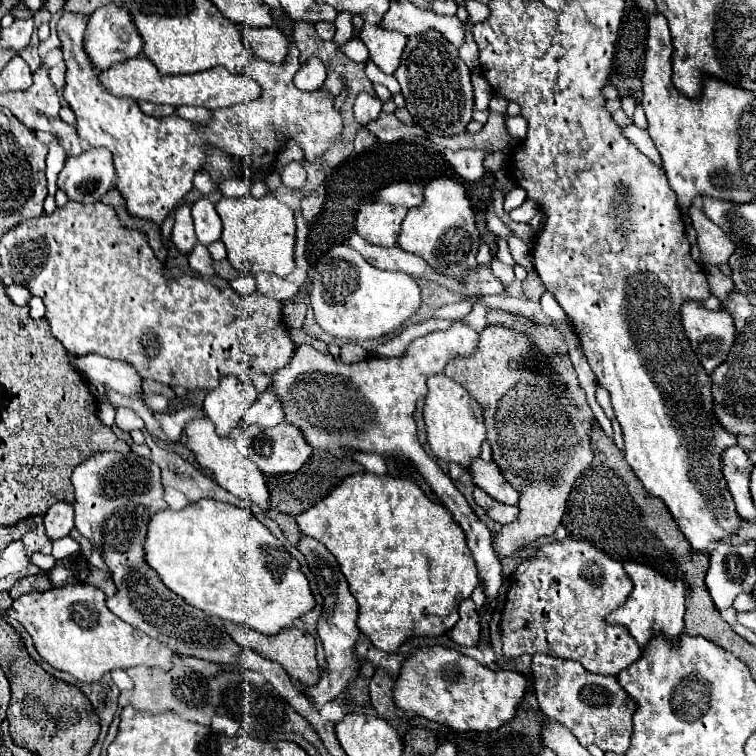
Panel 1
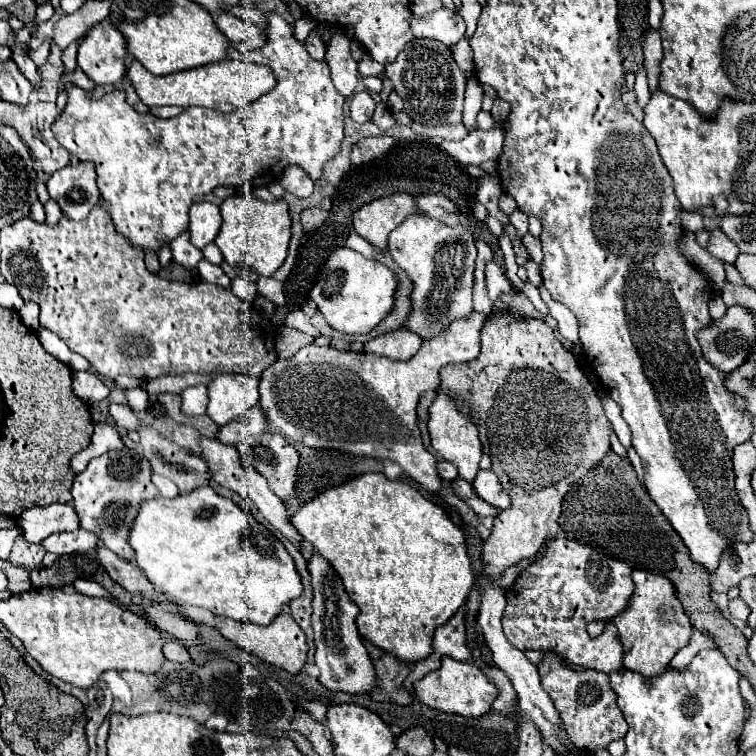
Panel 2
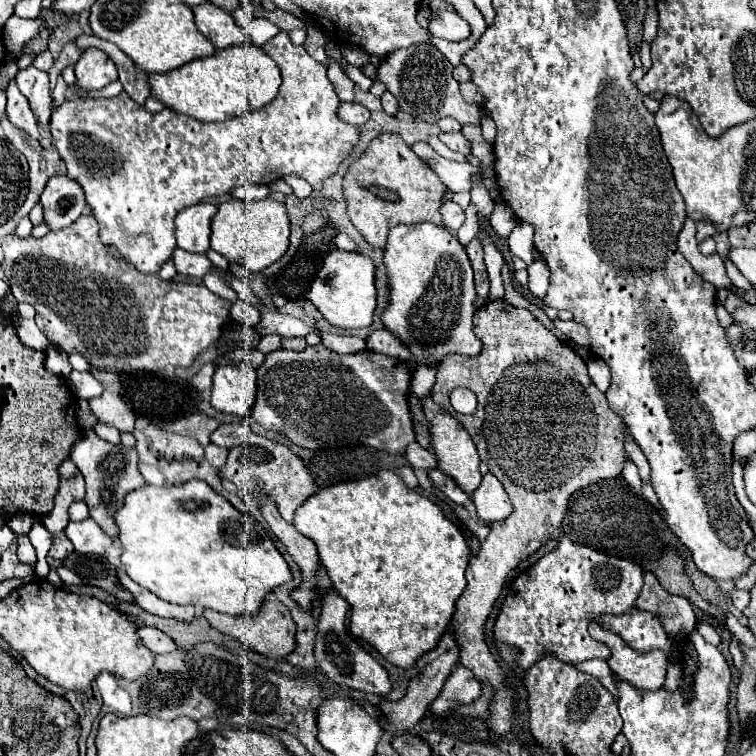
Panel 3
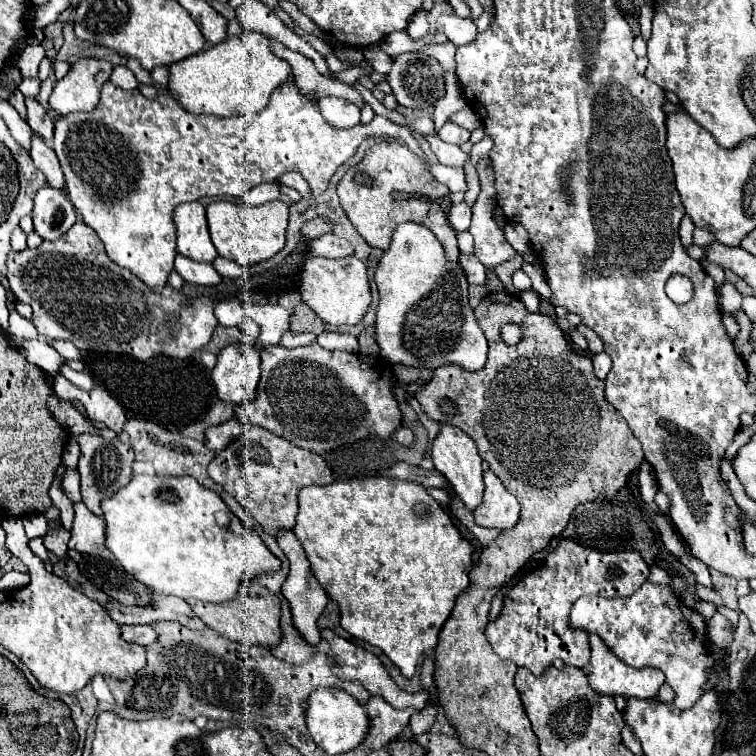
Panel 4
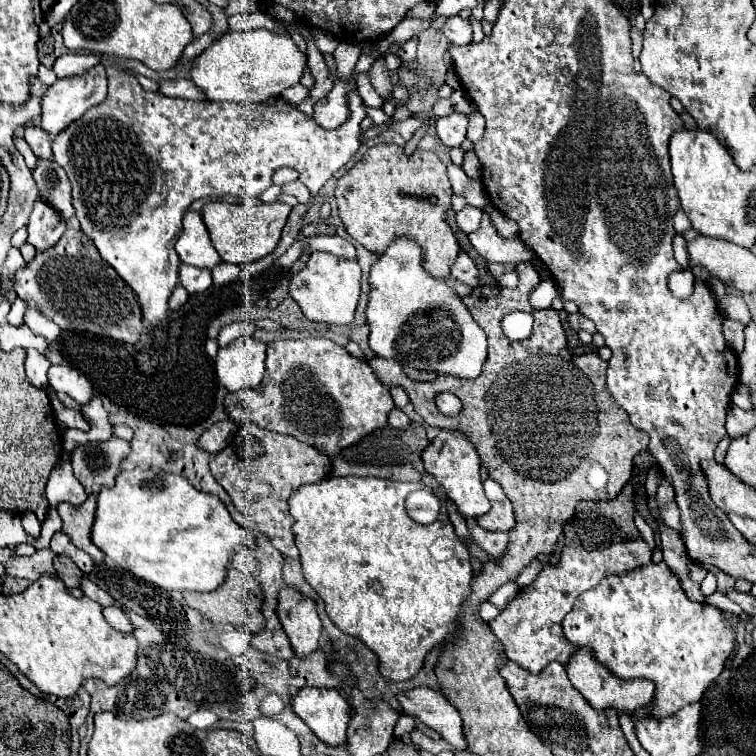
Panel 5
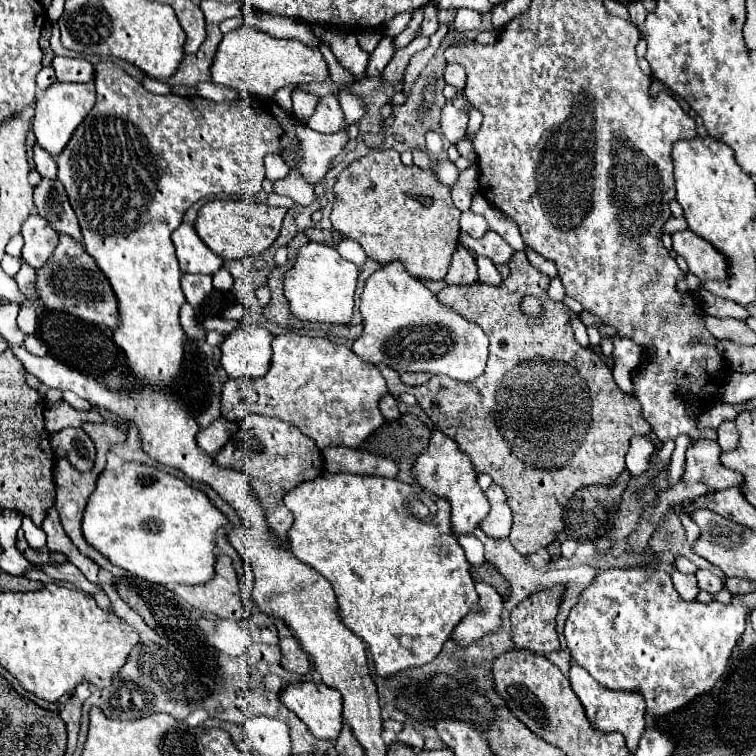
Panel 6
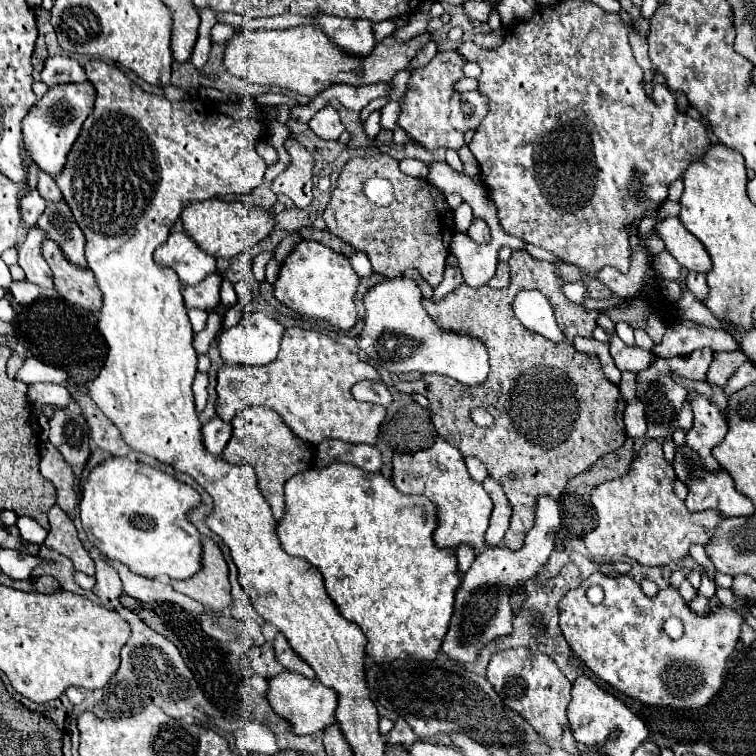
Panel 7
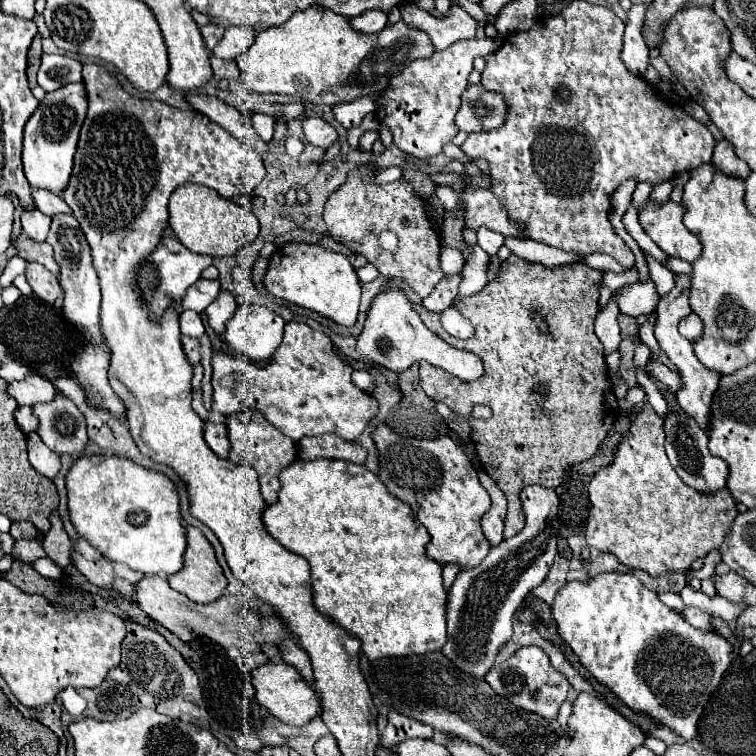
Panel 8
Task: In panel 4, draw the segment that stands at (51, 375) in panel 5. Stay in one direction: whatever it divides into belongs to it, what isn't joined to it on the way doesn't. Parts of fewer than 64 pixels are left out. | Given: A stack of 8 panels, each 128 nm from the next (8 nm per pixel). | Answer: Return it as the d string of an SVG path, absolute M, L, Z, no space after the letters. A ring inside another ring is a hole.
M64 366L64 370L60 370L60 374L64 374L70 382L74 382L74 384L76 384L78 388L82 388L82 390L92 390L92 388L94 388L92 376L82 374L82 372L76 372L76 370L72 370L70 366Z

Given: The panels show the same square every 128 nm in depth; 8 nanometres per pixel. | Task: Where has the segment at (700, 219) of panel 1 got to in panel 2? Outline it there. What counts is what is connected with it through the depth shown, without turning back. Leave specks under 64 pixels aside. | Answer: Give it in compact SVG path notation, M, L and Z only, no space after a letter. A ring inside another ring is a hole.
M720 228L710 230L710 240L708 240L706 250L708 250L714 258L718 258L720 262L728 262L728 264L734 264L738 252L740 252L738 246L736 246Z

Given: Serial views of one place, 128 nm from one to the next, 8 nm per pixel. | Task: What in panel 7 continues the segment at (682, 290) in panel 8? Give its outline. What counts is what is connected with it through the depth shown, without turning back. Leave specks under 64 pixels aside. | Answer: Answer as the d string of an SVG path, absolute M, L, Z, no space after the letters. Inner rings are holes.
M716 352L714 360L710 364L710 370L706 374L706 382L724 388L726 382L728 382L728 378L736 372L736 368L742 366L742 364L746 364L746 362L752 362L752 358L746 356L744 352L734 352L734 354L730 354L730 352L718 354ZM700 394L692 396L692 410L694 410L694 424L692 430L686 434L686 446L702 458L702 466L708 472L722 472L724 468L712 456L712 448L724 440L728 424L724 422L718 408Z

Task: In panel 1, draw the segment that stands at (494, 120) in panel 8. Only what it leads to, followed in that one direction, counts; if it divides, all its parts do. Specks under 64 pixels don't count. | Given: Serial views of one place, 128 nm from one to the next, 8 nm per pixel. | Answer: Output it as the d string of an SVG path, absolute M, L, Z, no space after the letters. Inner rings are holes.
M446 150L444 156L448 164L452 166L452 172L464 180L464 184L474 186L484 178L484 166L482 160L488 152L484 150Z

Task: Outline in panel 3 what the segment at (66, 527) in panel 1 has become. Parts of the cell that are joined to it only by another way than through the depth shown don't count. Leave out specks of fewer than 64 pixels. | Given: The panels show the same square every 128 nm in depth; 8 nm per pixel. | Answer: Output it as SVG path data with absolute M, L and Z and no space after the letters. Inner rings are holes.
M76 502L68 508L68 514L70 514L70 522L82 522L88 518L88 508L84 502ZM16 512L14 516L8 518L8 526L12 528L12 532L14 534L24 534L24 536L30 534L30 530L32 530L34 524L42 524L42 522L44 522L44 518L32 516L28 512Z

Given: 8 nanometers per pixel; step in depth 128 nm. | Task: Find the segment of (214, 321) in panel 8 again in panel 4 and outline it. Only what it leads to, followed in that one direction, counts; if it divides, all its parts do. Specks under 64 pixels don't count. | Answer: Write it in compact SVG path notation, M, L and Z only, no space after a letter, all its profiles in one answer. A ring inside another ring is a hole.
M218 256L218 258L212 262L212 266L220 272L222 278L238 278L238 276L242 274L242 268L240 268L234 260L226 260L226 258L222 258L222 256Z

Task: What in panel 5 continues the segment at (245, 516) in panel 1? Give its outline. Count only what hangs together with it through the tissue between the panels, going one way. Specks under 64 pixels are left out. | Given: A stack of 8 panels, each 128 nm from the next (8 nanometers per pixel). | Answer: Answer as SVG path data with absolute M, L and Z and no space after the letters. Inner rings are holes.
M122 470L112 488L104 488L98 494L96 520L92 526L92 542L112 558L120 568L132 572L134 576L156 584L164 590L188 590L188 592L214 592L228 576L228 566L232 564L236 550L240 546L256 548L256 540L232 520L224 502L218 496L204 494L196 490L180 474L156 474L152 470Z

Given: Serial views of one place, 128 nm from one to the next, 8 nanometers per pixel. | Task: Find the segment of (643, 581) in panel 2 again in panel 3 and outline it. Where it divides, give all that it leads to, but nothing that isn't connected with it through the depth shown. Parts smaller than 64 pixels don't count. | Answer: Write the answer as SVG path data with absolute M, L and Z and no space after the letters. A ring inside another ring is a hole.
M652 572L644 574L644 586L636 600L636 610L656 614L666 630L666 636L674 642L686 640L696 628L696 616L690 602L668 594ZM596 622L590 624L588 632L594 640L608 644L608 648L612 650L608 666L620 680L626 680L636 688L646 688L646 690L658 690L664 684L666 664L668 664L666 652L658 648L652 648L650 652L638 652L628 644L624 644L620 634L604 630Z

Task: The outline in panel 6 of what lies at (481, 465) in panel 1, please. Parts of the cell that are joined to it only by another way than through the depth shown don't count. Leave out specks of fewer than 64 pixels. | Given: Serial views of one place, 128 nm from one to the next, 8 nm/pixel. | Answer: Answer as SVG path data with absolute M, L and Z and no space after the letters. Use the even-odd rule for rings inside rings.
M492 484L486 490L486 498L490 500L490 512L480 522L480 528L492 538L506 538L512 528L512 512L506 494L498 484Z

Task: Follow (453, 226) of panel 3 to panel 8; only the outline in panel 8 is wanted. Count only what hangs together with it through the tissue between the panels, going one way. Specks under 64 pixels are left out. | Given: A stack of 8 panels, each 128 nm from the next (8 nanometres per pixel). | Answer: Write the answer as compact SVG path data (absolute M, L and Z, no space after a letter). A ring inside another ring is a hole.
M484 226L476 230L476 236L478 236L478 246L480 246L486 254L490 254L490 256L494 256L494 254L498 252L498 248L504 244L504 236L502 236L502 234L492 232L492 230L484 228Z

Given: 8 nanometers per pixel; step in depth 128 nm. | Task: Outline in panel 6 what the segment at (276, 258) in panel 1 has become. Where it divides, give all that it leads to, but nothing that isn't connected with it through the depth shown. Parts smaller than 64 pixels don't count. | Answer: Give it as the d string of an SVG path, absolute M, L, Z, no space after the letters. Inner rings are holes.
M212 200L198 210L194 226L202 242L222 260L240 260L246 256L258 256L272 246L280 234L286 212L288 208L272 208L268 204L256 204L248 200Z

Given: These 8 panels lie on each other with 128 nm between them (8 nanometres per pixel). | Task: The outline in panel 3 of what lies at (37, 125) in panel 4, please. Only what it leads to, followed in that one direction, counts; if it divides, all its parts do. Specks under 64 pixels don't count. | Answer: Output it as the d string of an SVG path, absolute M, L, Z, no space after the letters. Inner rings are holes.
M28 66L16 74L16 82L18 82L20 92L28 98L32 110L36 112L40 126L46 126L50 120L50 112L52 112L48 74L40 72L34 66Z

